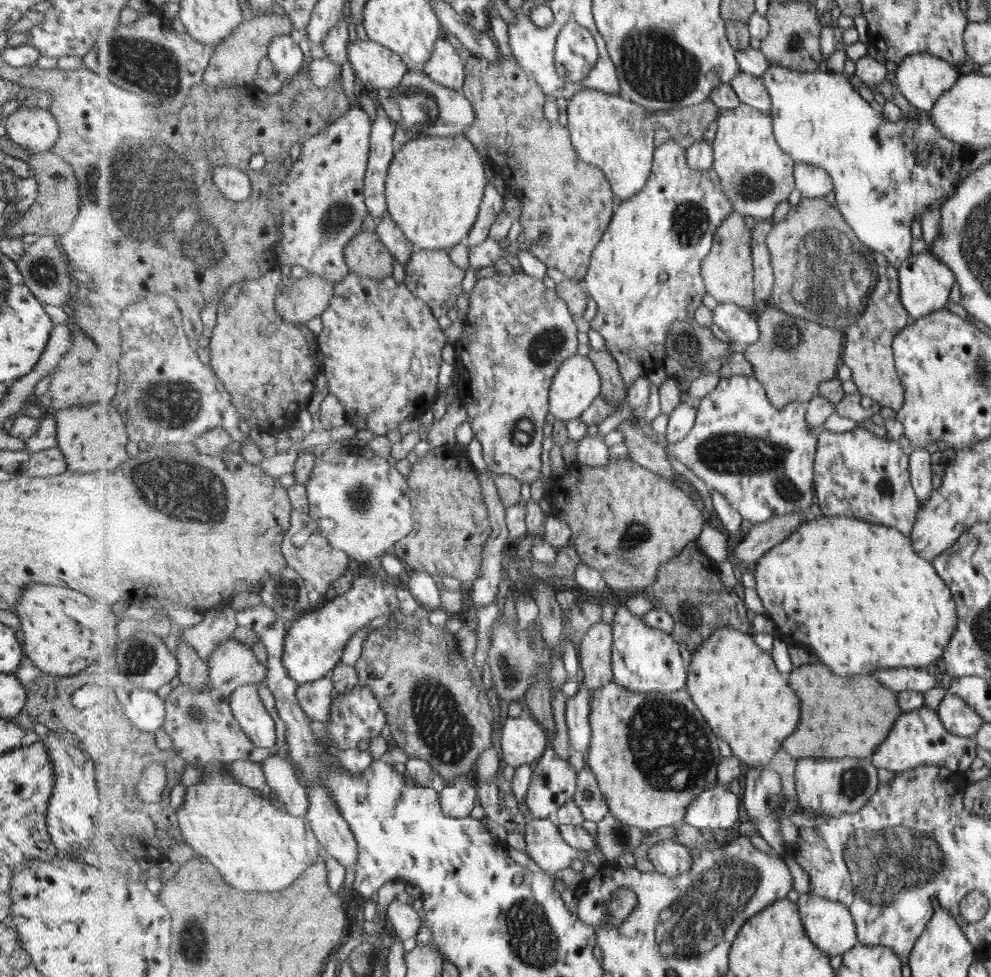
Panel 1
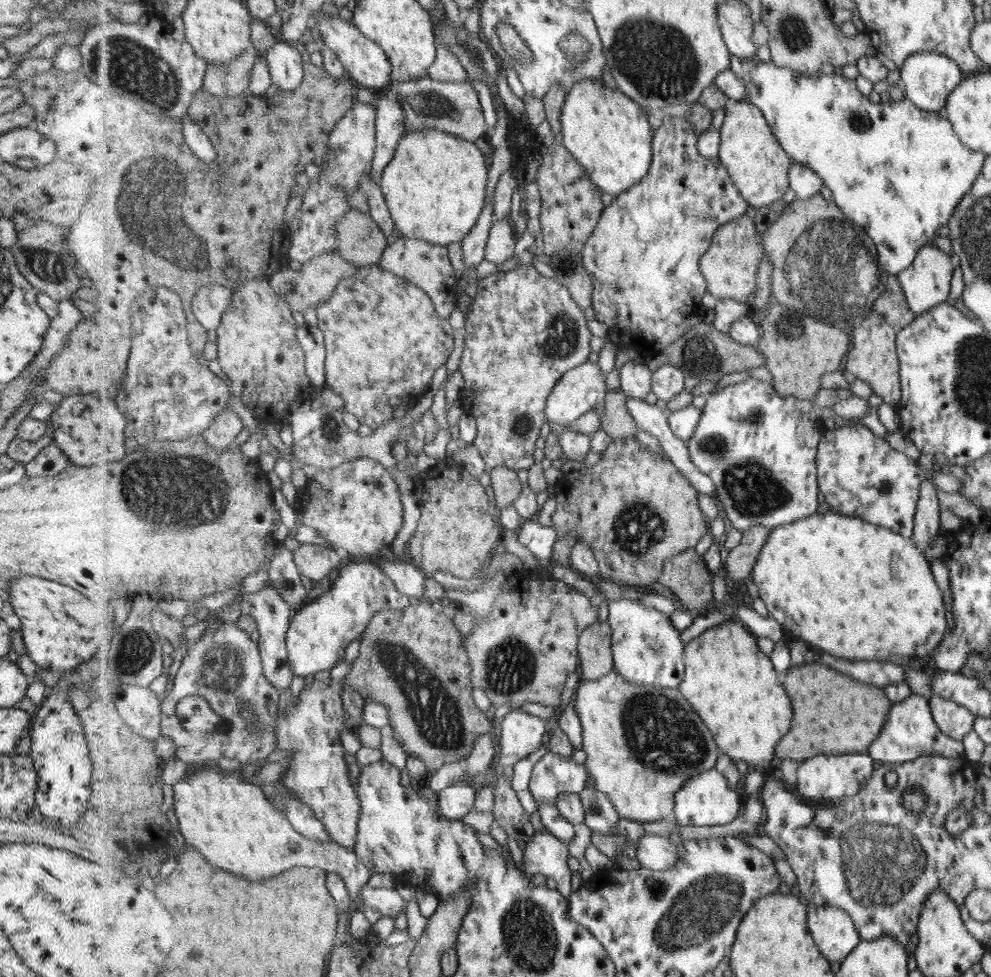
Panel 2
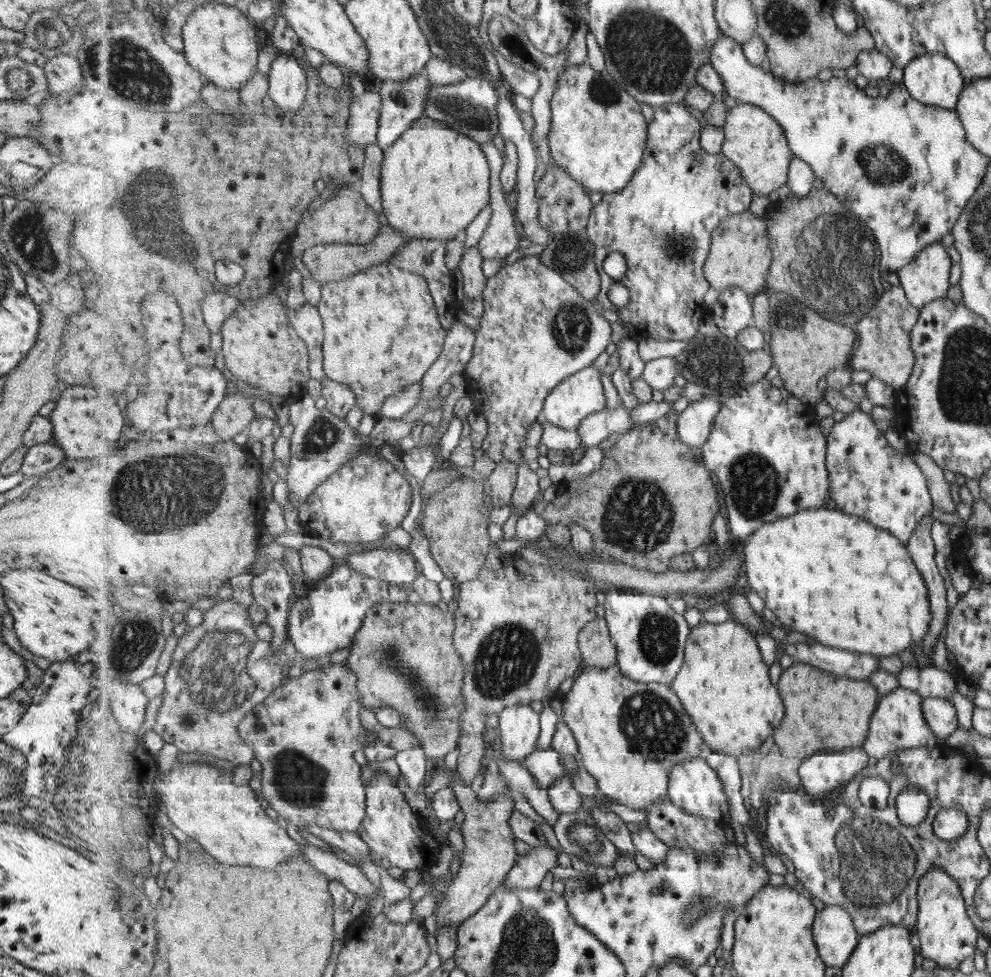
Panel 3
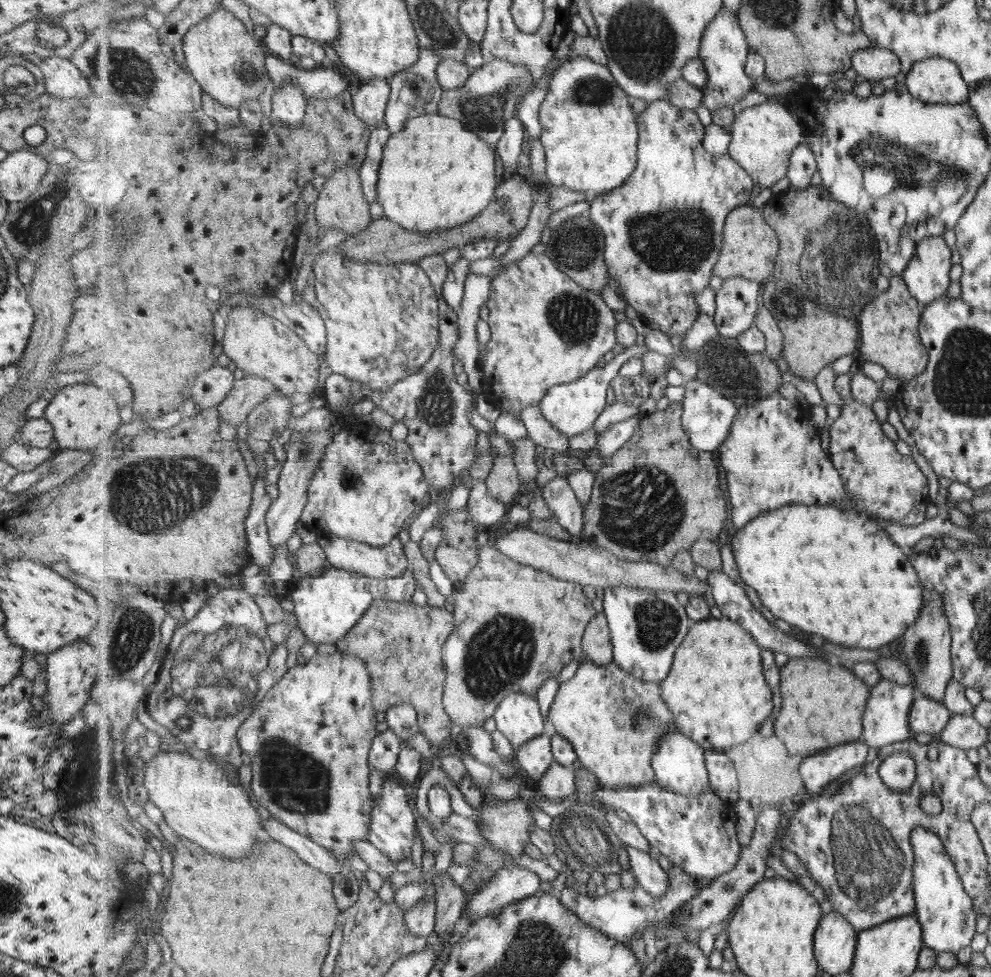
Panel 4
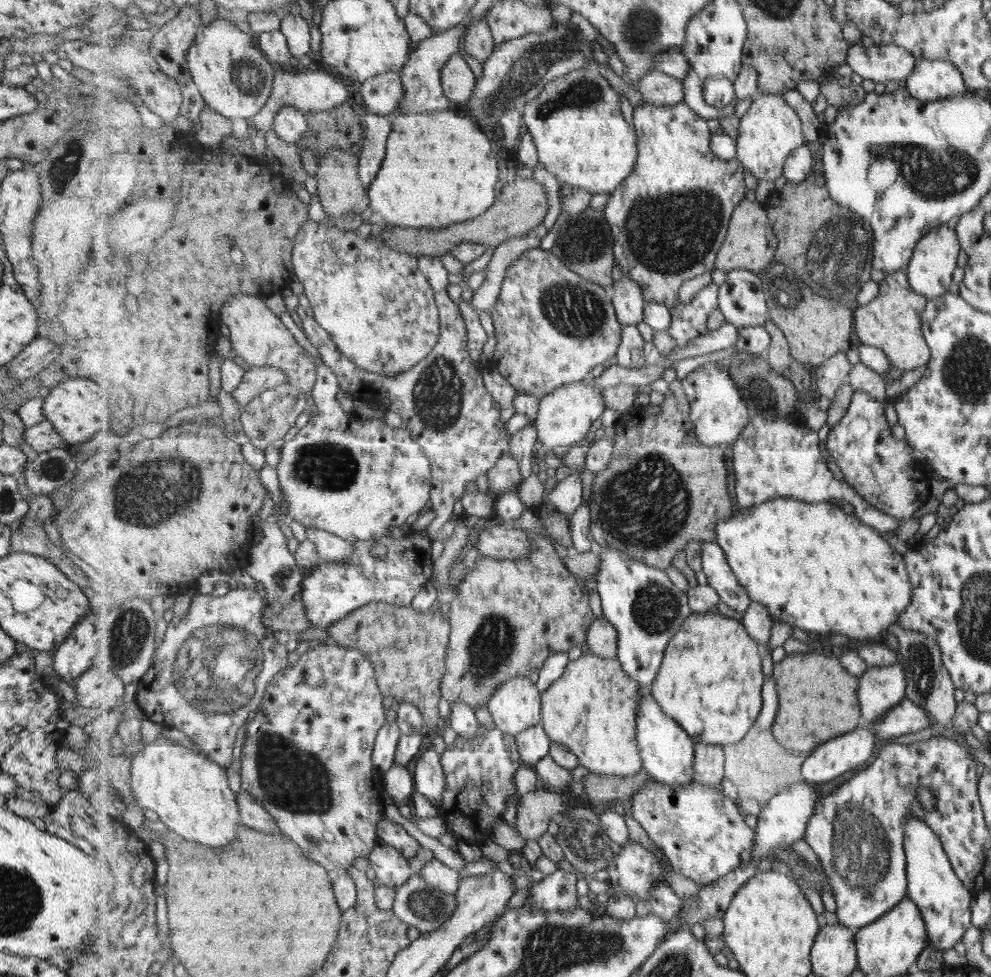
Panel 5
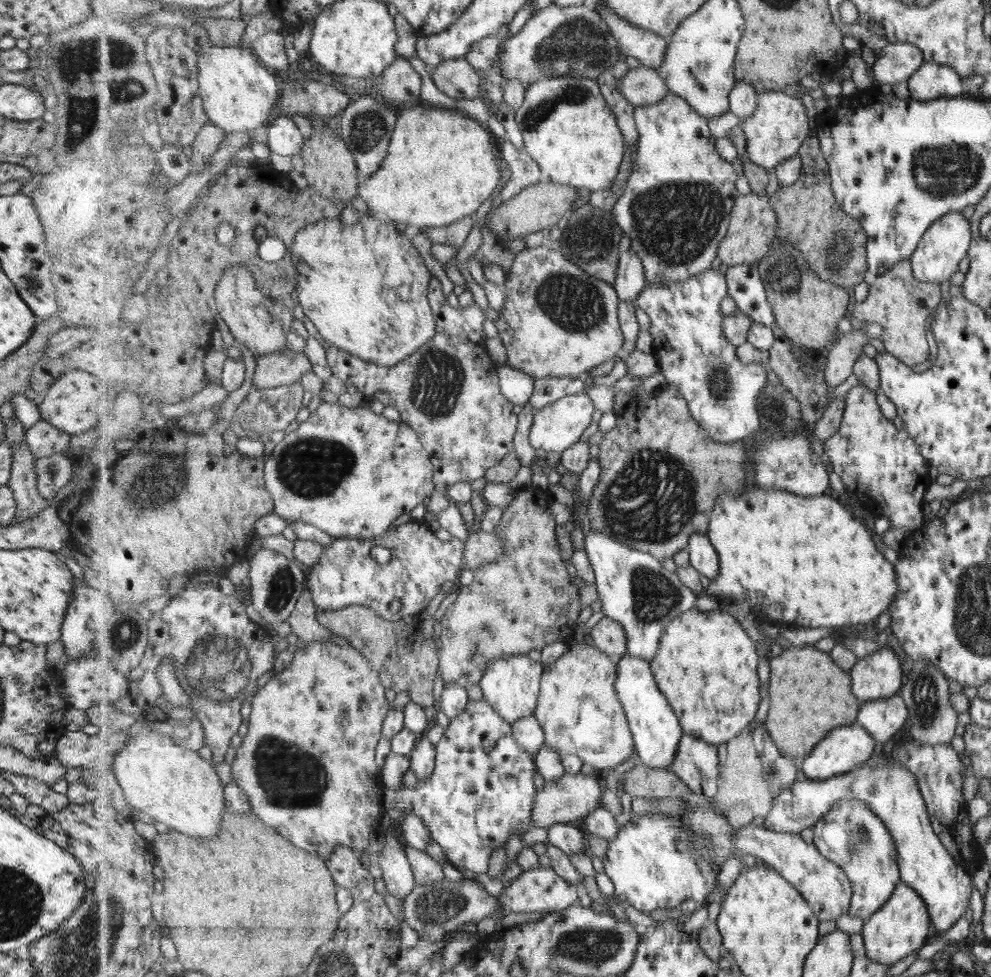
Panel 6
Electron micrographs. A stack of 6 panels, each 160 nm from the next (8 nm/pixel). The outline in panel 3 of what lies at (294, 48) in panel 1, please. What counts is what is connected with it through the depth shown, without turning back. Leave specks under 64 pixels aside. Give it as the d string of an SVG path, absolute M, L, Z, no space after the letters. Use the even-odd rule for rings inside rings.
M278 53L269 71L268 96L284 112L298 112L306 103L308 76L306 66L291 54Z

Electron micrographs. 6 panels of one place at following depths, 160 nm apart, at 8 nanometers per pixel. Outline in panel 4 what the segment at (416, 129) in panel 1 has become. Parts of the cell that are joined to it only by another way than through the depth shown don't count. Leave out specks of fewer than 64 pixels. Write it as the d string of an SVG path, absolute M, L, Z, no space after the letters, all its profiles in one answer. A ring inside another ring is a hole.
M503 60L484 62L474 70L465 86L448 92L445 90L439 114L456 118L463 122L463 126L475 132L483 142L495 146L506 131L506 122L518 114L518 106L523 98L532 92L535 77L530 70L521 63L512 63Z

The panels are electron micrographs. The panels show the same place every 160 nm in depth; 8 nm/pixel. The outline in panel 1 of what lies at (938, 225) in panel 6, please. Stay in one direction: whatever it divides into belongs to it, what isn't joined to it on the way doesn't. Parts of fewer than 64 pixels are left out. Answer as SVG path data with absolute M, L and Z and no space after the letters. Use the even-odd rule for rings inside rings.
M931 250L923 253L911 255L898 269L900 278L900 289L902 304L910 313L912 320L919 319L933 312L944 310L951 284L953 284L953 274L951 269L943 264L943 261Z

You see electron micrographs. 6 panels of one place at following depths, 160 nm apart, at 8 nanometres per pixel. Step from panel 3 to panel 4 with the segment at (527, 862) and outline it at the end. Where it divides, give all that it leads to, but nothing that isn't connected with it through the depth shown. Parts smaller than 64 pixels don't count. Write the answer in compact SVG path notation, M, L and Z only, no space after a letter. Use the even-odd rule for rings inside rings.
M507 866L503 870L497 871L493 879L487 881L486 884L483 883L482 887L479 887L478 891L475 891L474 895L468 898L466 910L471 915L472 922L467 924L473 924L474 921L480 918L503 911L507 906L535 895L544 887L545 885L541 881L541 878L537 876L537 873L518 866Z

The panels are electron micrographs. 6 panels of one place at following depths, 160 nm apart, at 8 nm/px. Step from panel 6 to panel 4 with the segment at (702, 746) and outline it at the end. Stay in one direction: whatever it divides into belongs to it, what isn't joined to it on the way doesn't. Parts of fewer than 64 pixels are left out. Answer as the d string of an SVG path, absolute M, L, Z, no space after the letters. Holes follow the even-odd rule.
M705 750L711 787L721 799L731 804L739 800L739 778L733 760L725 752Z

